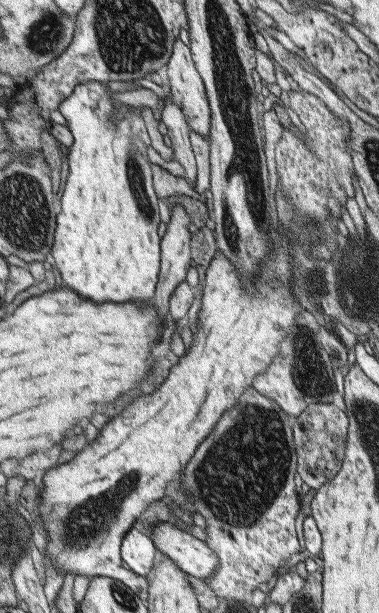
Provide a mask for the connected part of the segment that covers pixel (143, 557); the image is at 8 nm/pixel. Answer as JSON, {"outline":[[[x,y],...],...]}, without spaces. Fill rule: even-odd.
{"outline":[[[130,529],[124,538],[122,556],[126,564],[139,575],[147,576],[154,566],[157,548],[147,534],[138,529]]]}

